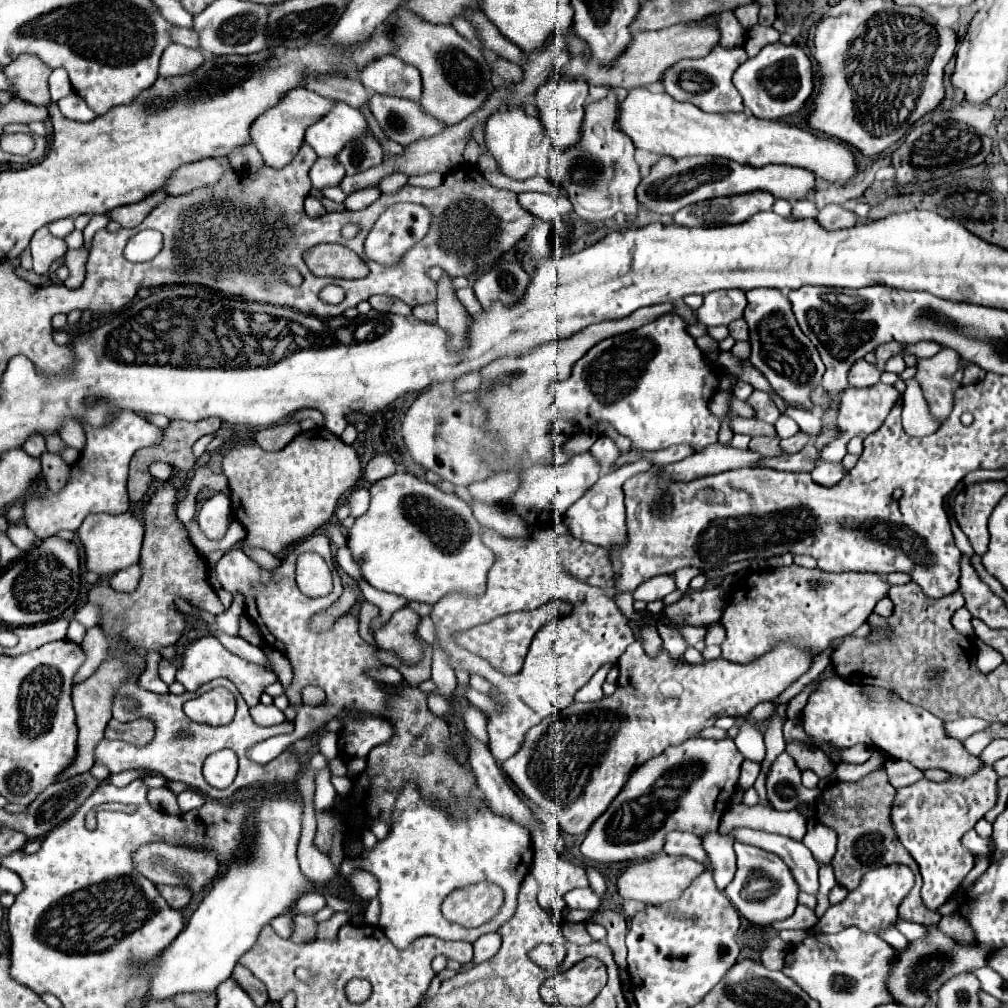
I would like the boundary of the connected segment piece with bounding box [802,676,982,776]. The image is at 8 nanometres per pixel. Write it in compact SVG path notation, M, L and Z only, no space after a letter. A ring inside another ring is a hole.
M834 676L832 680L820 682L820 688L810 696L802 710L802 728L806 736L820 748L834 766L842 762L840 750L856 744L866 744L876 748L890 758L900 758L912 762L916 768L942 768L950 774L970 776L982 766L982 762L968 754L960 740L946 736L942 720L934 714L900 700L894 692L872 686L858 686ZM870 698L876 698L876 710L870 706ZM870 706L870 710L866 708Z

